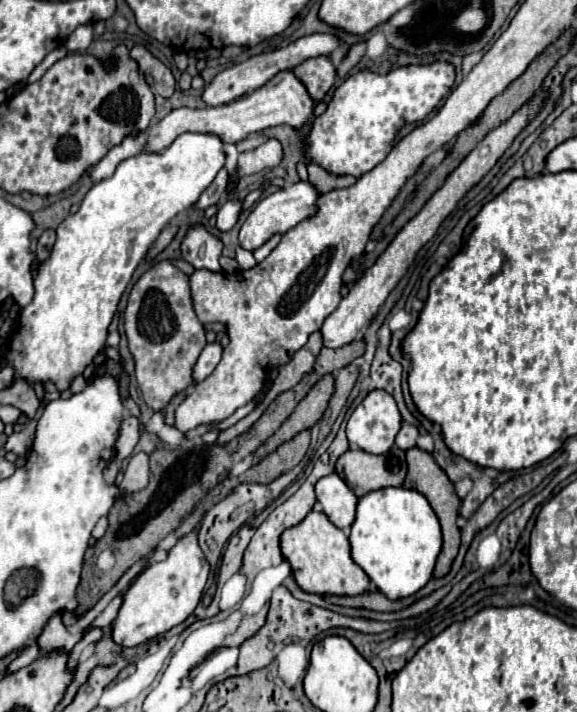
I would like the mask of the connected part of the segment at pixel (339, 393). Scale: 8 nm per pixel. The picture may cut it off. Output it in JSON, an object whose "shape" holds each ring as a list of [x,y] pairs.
{"shape":[[[353,363],[335,373],[335,393],[333,393],[333,397],[329,401],[329,407],[327,407],[327,411],[325,411],[323,419],[321,419],[321,439],[325,439],[331,433],[331,427],[335,423],[339,411],[347,403],[347,397],[349,397],[351,389],[353,389],[357,377],[359,377],[359,367],[353,365]]]}

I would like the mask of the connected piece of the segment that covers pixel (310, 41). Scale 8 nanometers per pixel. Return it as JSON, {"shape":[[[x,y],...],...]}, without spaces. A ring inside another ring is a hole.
{"shape":[[[317,33],[317,35],[301,37],[301,39],[289,43],[289,45],[283,47],[283,49],[255,55],[255,57],[243,61],[243,63],[237,63],[237,65],[233,65],[233,67],[229,67],[229,69],[217,73],[215,79],[213,79],[209,85],[205,85],[205,91],[203,91],[201,99],[203,99],[209,107],[225,105],[225,103],[235,101],[237,97],[241,97],[241,95],[245,95],[245,93],[251,93],[251,91],[263,87],[263,85],[265,85],[271,77],[275,77],[277,73],[287,71],[287,69],[293,69],[295,65],[303,63],[303,61],[309,59],[309,57],[321,57],[321,55],[329,55],[329,53],[333,53],[333,51],[337,49],[337,45],[339,45],[339,43],[337,43],[337,37]]]}

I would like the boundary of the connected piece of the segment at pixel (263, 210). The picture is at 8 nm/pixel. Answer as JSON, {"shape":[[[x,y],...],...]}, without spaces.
{"shape":[[[295,183],[291,187],[285,187],[285,189],[279,189],[277,193],[269,195],[267,199],[259,201],[255,205],[255,209],[249,213],[247,221],[243,223],[241,231],[239,231],[239,243],[241,247],[249,249],[249,251],[255,251],[257,247],[261,247],[273,233],[285,233],[289,231],[291,227],[295,227],[299,221],[303,221],[305,217],[313,215],[315,211],[315,199],[317,199],[317,193],[313,191],[313,187],[309,183]]]}

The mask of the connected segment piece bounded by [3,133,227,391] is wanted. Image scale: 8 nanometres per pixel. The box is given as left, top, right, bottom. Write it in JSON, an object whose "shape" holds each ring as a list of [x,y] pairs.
{"shape":[[[183,133],[183,135],[179,135],[167,149],[163,149],[163,151],[159,151],[159,153],[141,153],[141,155],[135,155],[135,157],[129,157],[129,159],[121,161],[119,167],[115,169],[113,177],[103,179],[101,183],[95,183],[95,185],[91,187],[91,191],[85,195],[85,199],[83,199],[79,211],[77,211],[75,215],[69,215],[69,217],[57,227],[57,241],[55,241],[55,245],[53,245],[53,251],[51,251],[49,259],[43,261],[43,263],[39,265],[39,271],[37,271],[37,277],[35,277],[35,297],[33,297],[33,301],[31,301],[27,307],[21,309],[21,315],[19,315],[19,319],[17,319],[17,329],[15,329],[15,335],[11,337],[11,347],[5,351],[5,357],[3,357],[3,365],[13,367],[15,379],[21,377],[21,379],[25,379],[31,387],[33,387],[35,383],[45,385],[45,383],[51,381],[51,383],[55,383],[55,387],[57,387],[59,391],[67,391],[67,389],[71,387],[73,379],[79,377],[79,375],[83,375],[85,367],[91,365],[93,359],[95,359],[95,355],[105,347],[107,331],[109,331],[109,325],[111,325],[113,315],[115,315],[115,311],[117,311],[117,303],[119,303],[119,299],[121,299],[121,295],[123,295],[127,283],[131,281],[135,267],[141,263],[143,255],[145,255],[147,249],[155,243],[155,239],[159,237],[159,233],[169,225],[169,221],[171,221],[173,217],[177,217],[179,213],[191,209],[191,207],[195,205],[195,201],[201,197],[201,193],[213,183],[213,179],[215,179],[217,173],[223,169],[225,159],[227,159],[223,147],[225,147],[225,145],[223,145],[221,137],[217,137],[217,135],[213,135],[213,133]]]}

